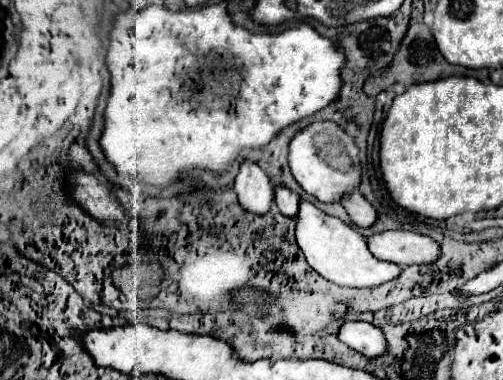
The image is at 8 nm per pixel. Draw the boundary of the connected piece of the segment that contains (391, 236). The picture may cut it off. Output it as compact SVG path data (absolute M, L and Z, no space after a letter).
M384 231L370 235L368 247L374 257L392 261L400 267L434 263L436 257L440 257L440 243L414 231Z

